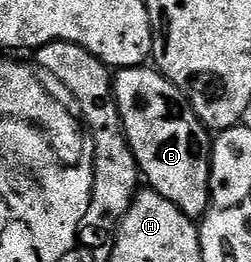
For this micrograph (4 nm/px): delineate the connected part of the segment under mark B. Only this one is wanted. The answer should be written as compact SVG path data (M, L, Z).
M146 65L117 70L112 79L112 96L121 115L122 129L129 141L130 150L133 151L139 172L149 188L163 195L169 202L176 203L189 217L195 219L204 217L210 206L212 137L206 126L195 115L190 101L158 70Z

